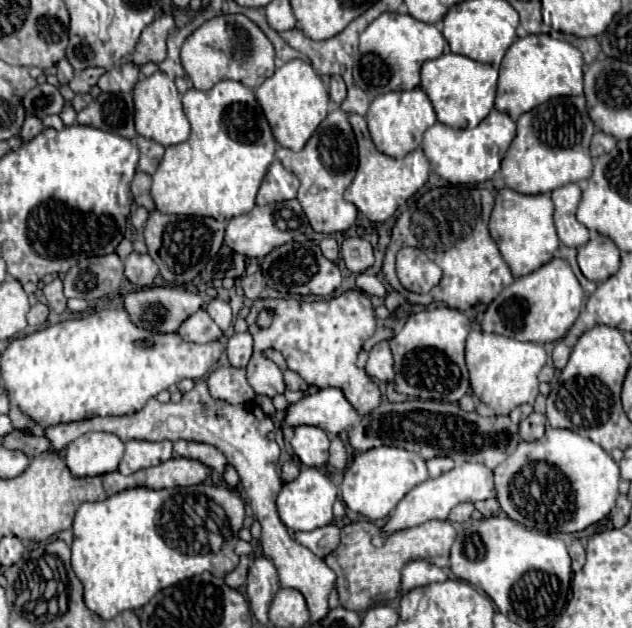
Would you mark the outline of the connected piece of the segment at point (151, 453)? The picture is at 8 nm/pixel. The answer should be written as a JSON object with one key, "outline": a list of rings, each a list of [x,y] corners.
{"outline":[[[131,440],[125,444],[125,454],[119,462],[121,474],[133,474],[143,468],[157,466],[173,456],[173,444],[169,440],[163,442],[139,442]]]}

